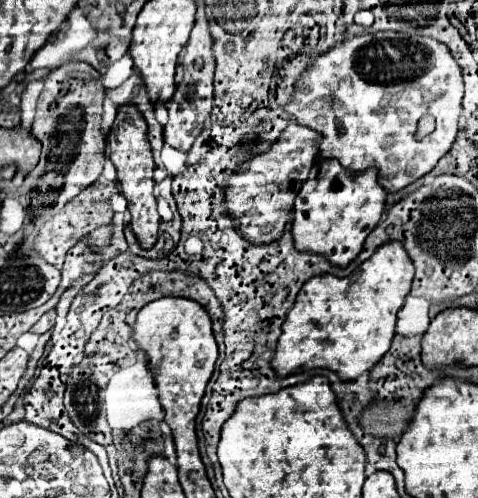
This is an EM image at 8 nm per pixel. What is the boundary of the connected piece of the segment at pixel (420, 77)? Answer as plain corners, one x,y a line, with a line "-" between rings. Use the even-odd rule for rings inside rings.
387,30
337,42
325,54
313,58
295,82
295,92
291,102
285,106
285,112
289,112
297,124
307,126
321,136
317,146
319,158
335,158
351,174
361,174
375,168
379,184
393,194
431,172
451,150
459,132
457,122
461,114
461,98
461,70
445,44
425,36
409,36
-
425,114
435,116
437,128
429,136
417,138
417,122

